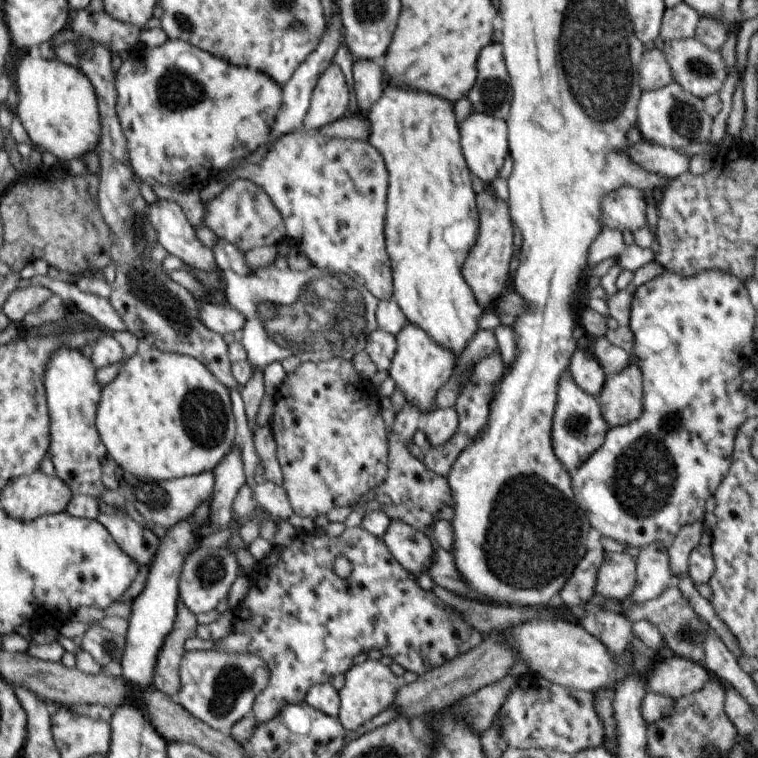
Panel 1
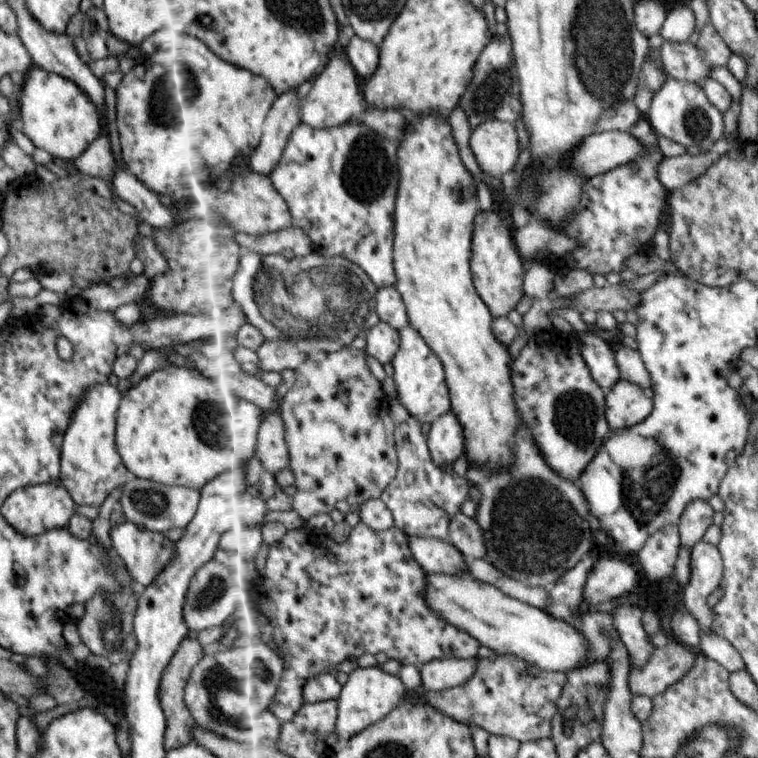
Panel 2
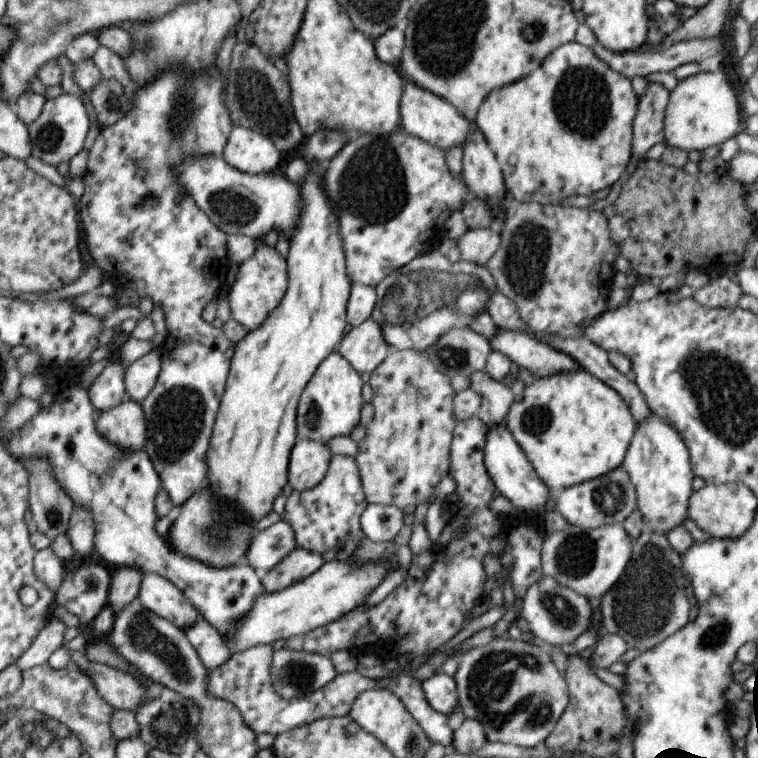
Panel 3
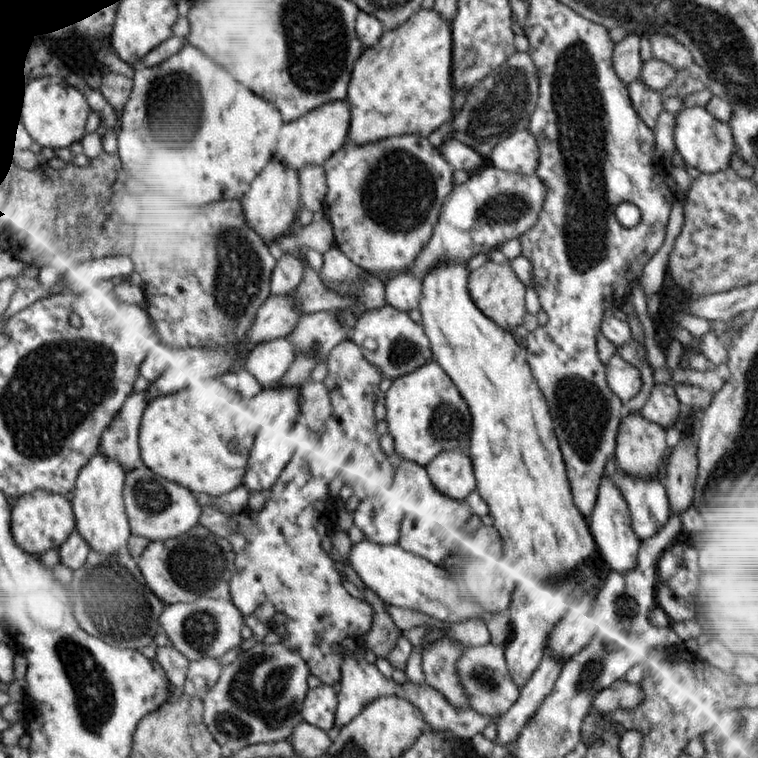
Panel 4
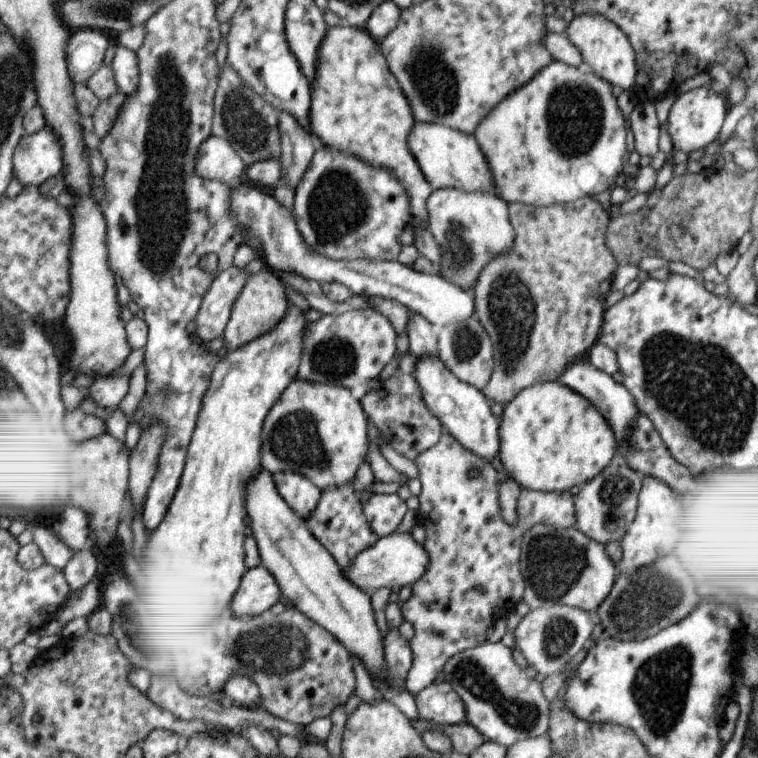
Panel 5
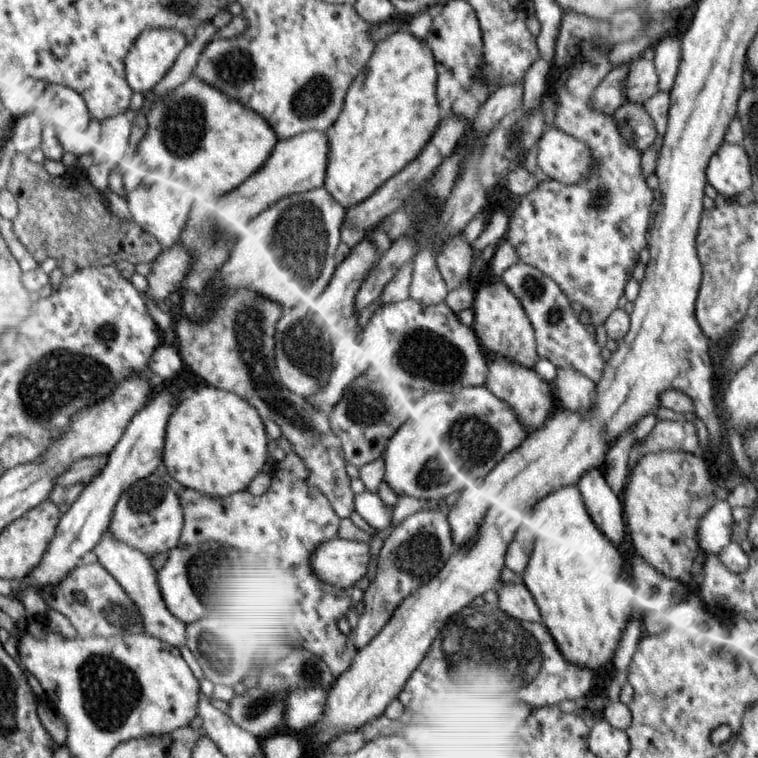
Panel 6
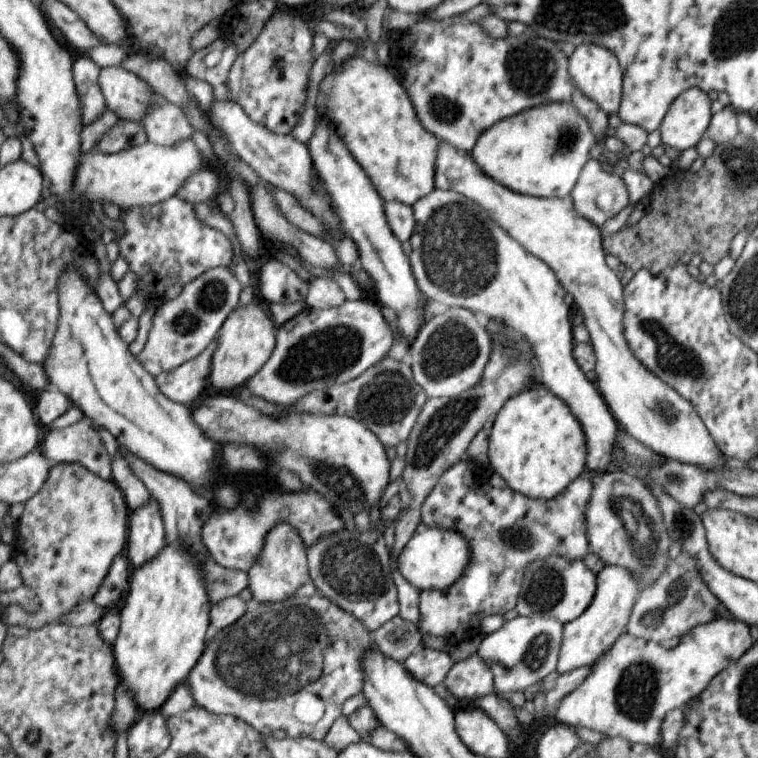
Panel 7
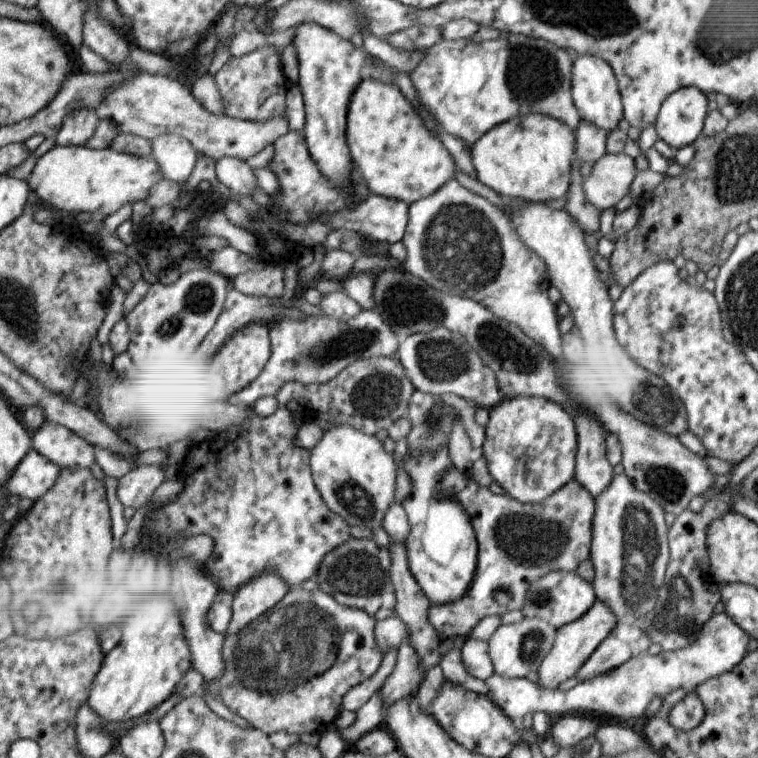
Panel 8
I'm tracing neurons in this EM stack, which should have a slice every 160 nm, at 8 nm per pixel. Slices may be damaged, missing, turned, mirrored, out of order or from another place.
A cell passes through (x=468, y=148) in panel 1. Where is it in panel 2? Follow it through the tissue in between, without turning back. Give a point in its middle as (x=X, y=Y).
(x=495, y=145)

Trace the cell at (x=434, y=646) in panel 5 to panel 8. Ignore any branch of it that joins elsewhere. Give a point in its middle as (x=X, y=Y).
(x=517, y=542)

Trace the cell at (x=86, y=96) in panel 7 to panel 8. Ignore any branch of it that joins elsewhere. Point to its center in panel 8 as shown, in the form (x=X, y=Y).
(x=80, y=126)

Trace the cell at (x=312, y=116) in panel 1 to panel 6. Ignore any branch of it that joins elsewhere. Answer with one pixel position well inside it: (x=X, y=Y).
(x=296, y=166)

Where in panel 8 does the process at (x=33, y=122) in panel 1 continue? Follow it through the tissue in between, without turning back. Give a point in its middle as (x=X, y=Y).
(x=680, y=122)

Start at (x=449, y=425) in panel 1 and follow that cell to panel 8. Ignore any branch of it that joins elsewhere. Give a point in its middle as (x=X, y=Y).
(x=261, y=594)

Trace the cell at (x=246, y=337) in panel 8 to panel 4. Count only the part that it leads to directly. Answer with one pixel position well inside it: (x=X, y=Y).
(x=495, y=289)

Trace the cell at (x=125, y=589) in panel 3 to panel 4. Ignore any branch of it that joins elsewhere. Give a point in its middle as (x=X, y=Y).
(x=610, y=524)

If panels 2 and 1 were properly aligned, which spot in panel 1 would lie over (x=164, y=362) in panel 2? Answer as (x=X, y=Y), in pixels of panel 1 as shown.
(x=163, y=356)

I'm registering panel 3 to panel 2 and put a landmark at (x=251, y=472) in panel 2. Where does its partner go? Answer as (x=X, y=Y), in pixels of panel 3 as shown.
(x=505, y=478)

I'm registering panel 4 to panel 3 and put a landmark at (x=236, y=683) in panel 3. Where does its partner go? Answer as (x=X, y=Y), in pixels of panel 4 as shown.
(x=526, y=686)

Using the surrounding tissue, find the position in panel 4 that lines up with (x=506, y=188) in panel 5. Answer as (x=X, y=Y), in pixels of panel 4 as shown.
(x=246, y=185)

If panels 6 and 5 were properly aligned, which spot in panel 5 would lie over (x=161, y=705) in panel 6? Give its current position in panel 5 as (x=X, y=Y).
(x=600, y=702)

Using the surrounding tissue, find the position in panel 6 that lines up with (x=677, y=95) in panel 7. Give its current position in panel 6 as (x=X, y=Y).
(x=76, y=92)

